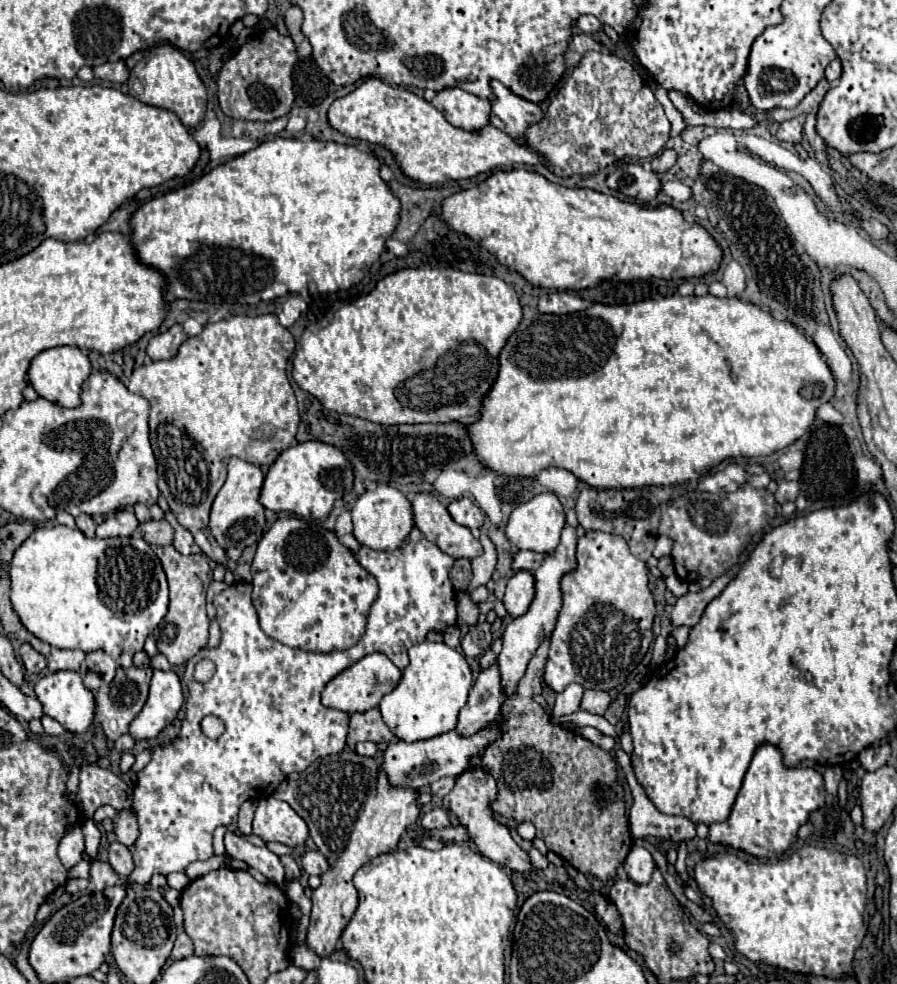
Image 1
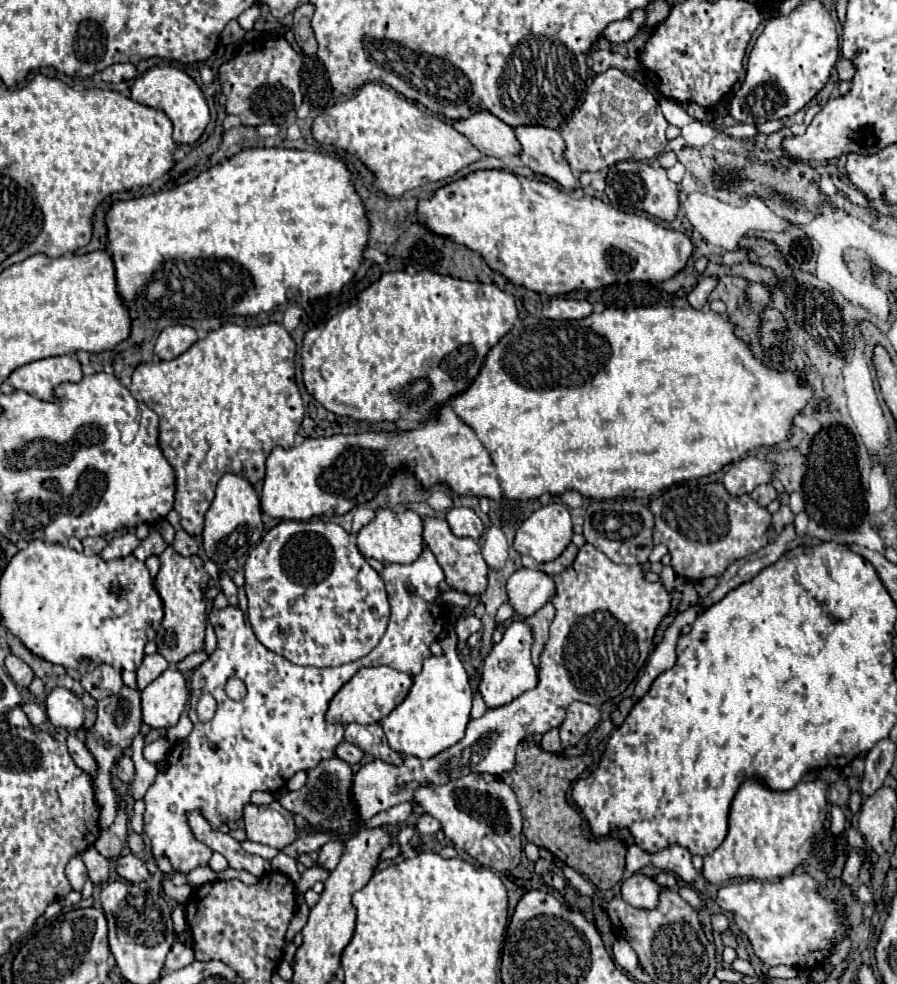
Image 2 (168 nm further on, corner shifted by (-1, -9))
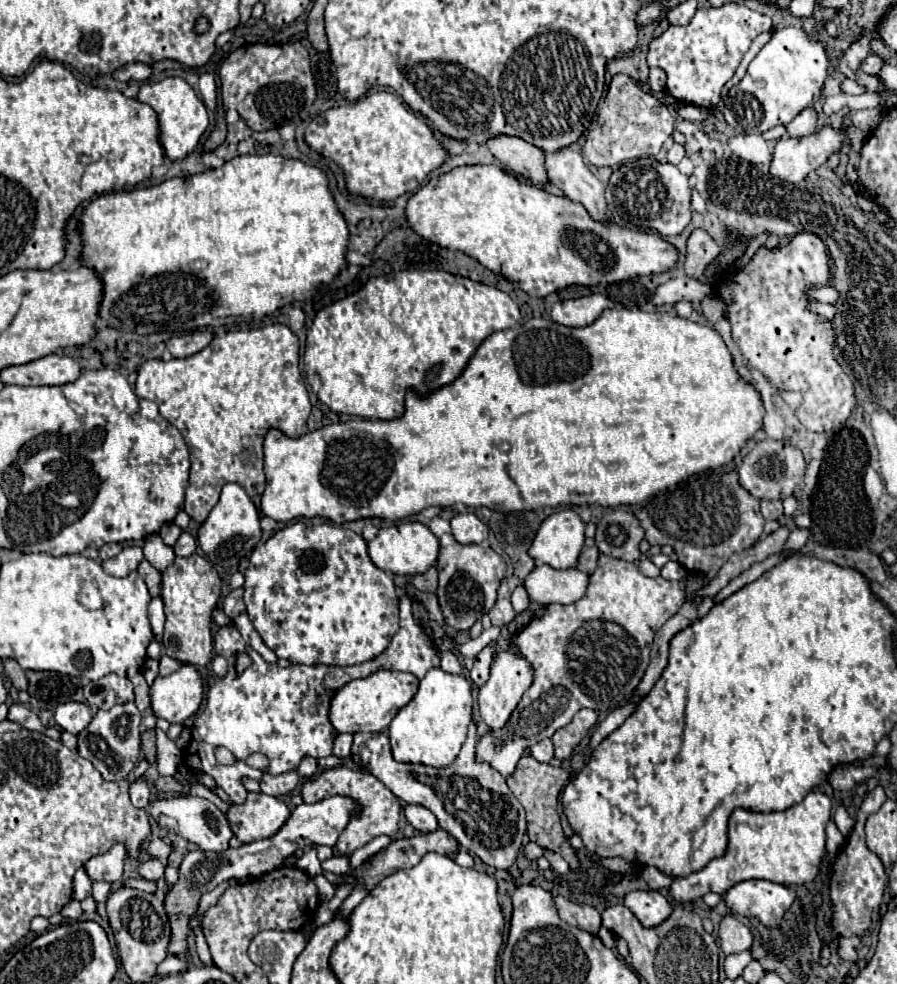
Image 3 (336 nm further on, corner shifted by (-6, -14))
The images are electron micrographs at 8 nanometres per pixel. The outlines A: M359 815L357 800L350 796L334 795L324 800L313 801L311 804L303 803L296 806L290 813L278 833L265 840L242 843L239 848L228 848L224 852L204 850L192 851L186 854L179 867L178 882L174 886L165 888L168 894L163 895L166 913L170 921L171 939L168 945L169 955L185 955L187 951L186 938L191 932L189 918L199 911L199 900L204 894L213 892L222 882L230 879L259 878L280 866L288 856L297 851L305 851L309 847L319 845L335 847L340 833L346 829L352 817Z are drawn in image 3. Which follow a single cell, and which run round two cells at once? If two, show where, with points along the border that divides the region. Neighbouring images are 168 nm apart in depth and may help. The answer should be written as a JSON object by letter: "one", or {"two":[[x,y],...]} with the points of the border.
{"A":"one"}

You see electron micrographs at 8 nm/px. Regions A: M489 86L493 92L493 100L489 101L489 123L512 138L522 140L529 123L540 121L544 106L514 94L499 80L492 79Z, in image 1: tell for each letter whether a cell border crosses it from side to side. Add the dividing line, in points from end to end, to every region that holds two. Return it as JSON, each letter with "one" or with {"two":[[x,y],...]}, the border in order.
{"A":"one"}

